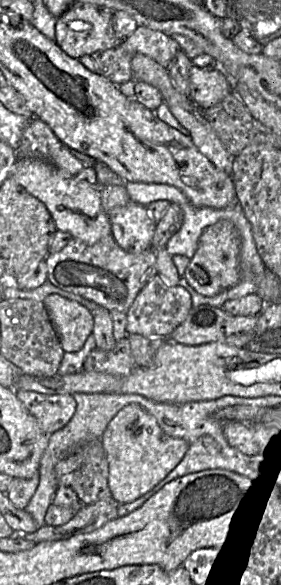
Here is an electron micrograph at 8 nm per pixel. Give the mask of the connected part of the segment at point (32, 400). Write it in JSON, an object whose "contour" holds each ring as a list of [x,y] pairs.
{"contour":[[[17,390],[16,396],[48,435],[63,428],[76,410],[76,401],[71,394],[47,395]]]}

